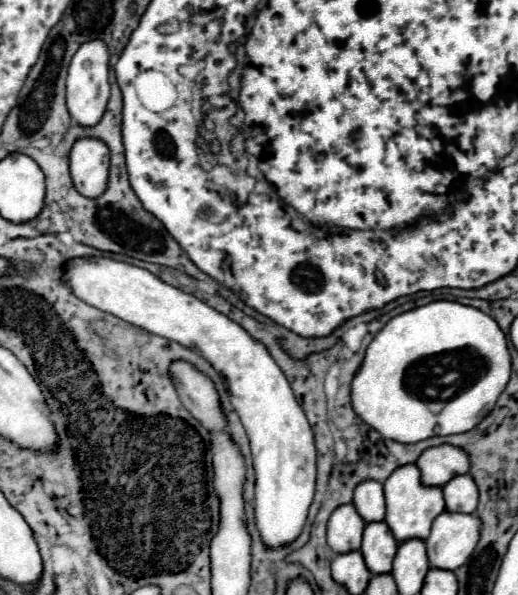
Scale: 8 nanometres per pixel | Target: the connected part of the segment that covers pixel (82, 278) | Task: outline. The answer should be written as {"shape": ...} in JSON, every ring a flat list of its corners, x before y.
{"shape":[[109,257,71,259,67,261,67,283,75,289,75,295,89,305,189,347,223,375,229,401,251,445,255,469,255,525,261,541,267,549,281,549,293,543,305,525,313,501,317,451,307,417,267,347,253,339,239,323,215,311,195,295,163,283,147,269,123,261]]}

